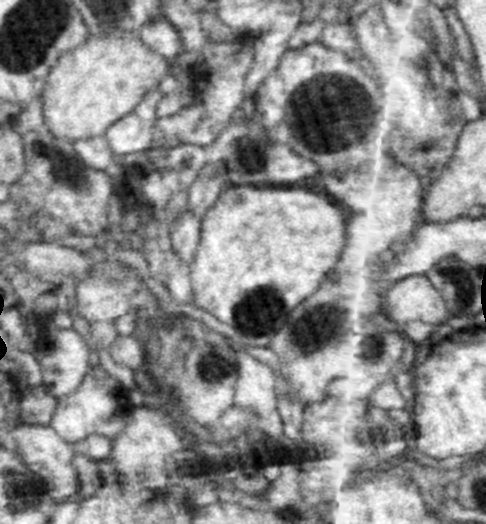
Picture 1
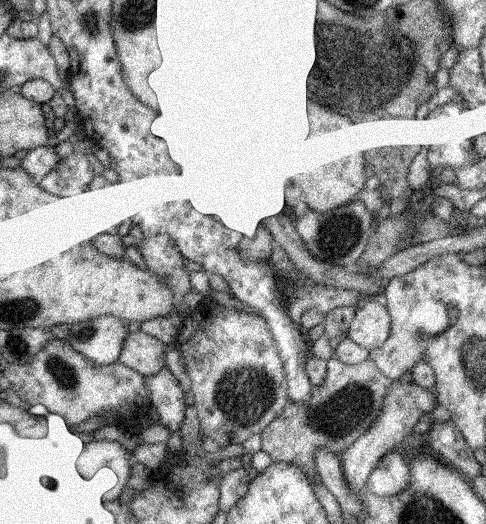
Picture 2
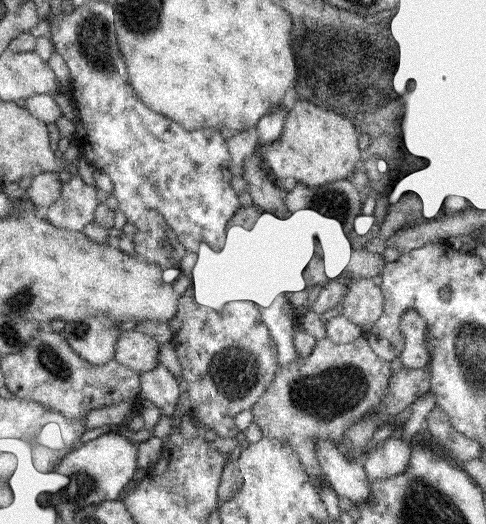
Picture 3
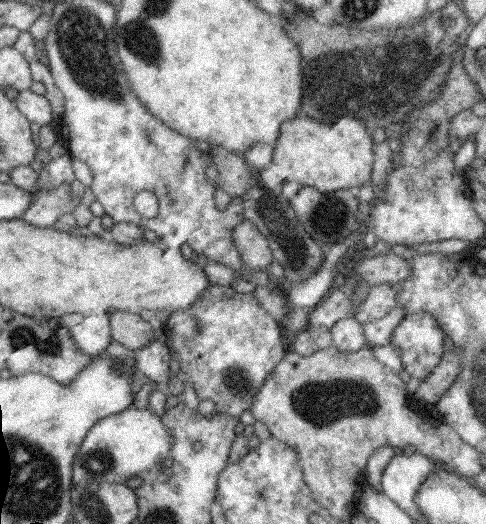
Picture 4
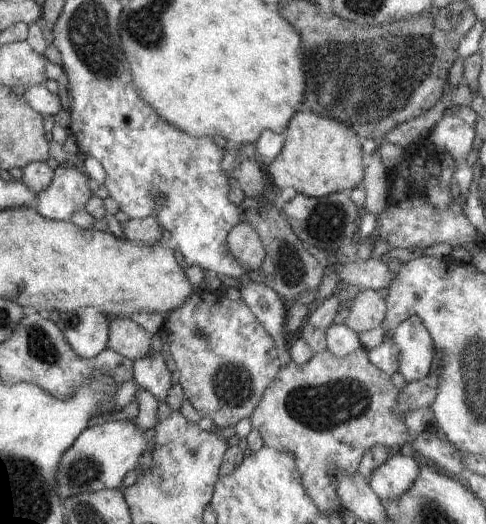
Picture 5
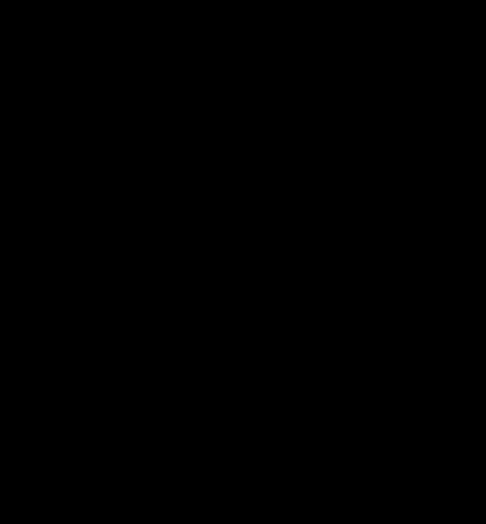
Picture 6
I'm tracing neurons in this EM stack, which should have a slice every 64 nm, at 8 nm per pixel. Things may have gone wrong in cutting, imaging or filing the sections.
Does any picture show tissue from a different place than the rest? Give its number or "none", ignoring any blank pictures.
1

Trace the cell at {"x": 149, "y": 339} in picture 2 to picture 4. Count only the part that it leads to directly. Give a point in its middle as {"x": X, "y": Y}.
{"x": 130, "y": 331}

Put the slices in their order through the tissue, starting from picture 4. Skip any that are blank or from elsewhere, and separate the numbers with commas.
4, 5, 3, 2

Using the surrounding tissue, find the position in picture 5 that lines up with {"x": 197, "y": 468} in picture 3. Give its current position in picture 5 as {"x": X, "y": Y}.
{"x": 194, "y": 458}

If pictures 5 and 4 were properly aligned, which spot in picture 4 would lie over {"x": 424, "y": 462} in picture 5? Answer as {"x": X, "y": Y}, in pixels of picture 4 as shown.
{"x": 432, "y": 456}

